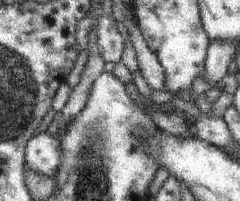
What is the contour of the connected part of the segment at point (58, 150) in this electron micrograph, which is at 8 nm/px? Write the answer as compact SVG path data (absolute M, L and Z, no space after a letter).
M40 132L27 141L25 147L27 169L48 179L53 178L62 159L62 148L57 137Z

